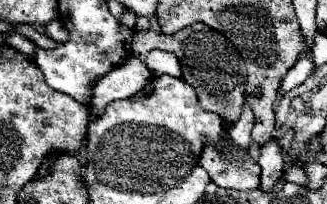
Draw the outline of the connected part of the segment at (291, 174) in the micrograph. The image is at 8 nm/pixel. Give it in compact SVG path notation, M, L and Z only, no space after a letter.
M300 166L288 168L288 172L284 174L284 178L286 178L288 182L296 182L296 184L300 184L300 186L308 186L308 176L306 176L304 168L300 168Z

